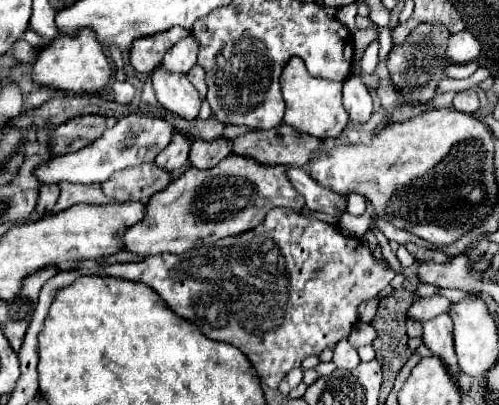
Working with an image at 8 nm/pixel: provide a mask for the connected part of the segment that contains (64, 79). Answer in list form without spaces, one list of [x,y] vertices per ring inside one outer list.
[[[87,28],[79,30],[77,36],[59,34],[37,54],[37,60],[33,64],[33,80],[41,86],[55,86],[59,90],[95,94],[109,82],[109,76],[111,70],[105,56],[105,48],[103,44],[99,44],[99,40],[95,40],[95,34]]]

